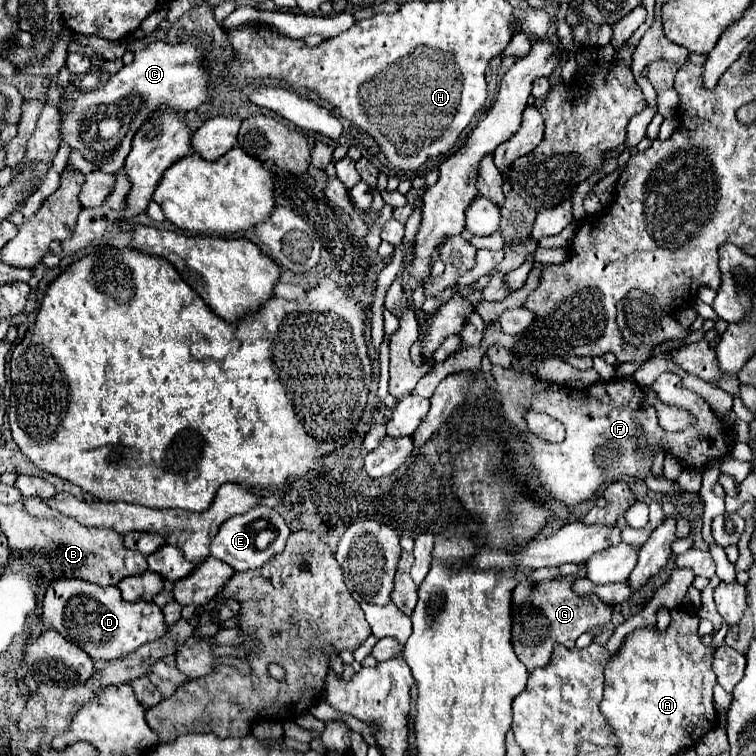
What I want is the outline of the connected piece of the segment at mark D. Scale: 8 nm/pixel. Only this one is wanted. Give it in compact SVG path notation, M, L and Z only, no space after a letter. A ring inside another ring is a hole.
M80 578L54 580L42 600L42 622L58 630L94 662L122 658L142 644L156 640L166 630L164 614L154 602L126 602L116 586L98 586Z

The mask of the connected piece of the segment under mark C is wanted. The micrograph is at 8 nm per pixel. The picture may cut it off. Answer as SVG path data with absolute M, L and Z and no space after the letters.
M164 40L128 42L134 60L116 72L106 86L98 90L80 90L74 84L60 86L60 140L70 148L84 152L84 158L98 164L102 172L116 174L132 148L136 130L154 114L154 110L194 110L208 100L208 74L202 62L202 50L192 44L170 46Z

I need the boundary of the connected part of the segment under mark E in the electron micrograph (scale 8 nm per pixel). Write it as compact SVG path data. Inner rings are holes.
M258 506L246 514L228 518L220 526L218 534L210 542L210 556L222 562L228 562L234 570L252 570L266 564L266 560L270 560L270 556L274 556L276 552L282 552L288 536L290 536L290 530L284 518L272 508Z

